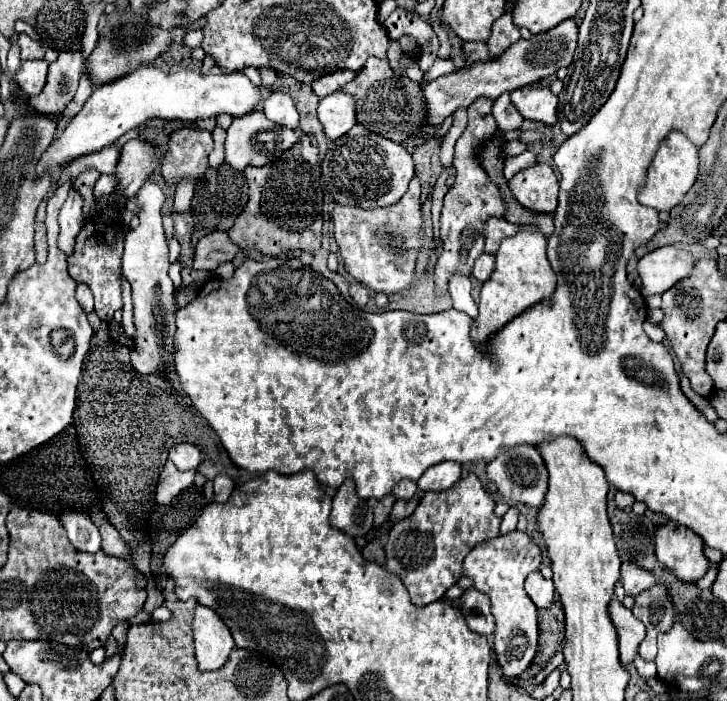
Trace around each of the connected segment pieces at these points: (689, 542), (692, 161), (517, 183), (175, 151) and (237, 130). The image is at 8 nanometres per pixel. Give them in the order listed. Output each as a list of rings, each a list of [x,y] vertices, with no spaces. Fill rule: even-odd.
[[[675,521],[657,529],[655,555],[663,567],[687,583],[701,579],[709,567],[709,561],[703,555],[703,539]]]
[[[671,131],[665,141],[659,145],[651,165],[647,167],[645,183],[639,189],[639,201],[657,211],[669,211],[681,203],[687,191],[693,187],[699,171],[699,155],[697,147],[679,131]]]
[[[537,163],[521,169],[509,187],[523,207],[539,213],[553,213],[557,209],[557,189],[559,181],[553,169],[545,163]]]
[[[181,129],[171,133],[169,149],[161,161],[161,175],[169,185],[177,187],[183,175],[199,179],[209,167],[207,157],[213,149],[209,131],[203,129]]]
[[[251,111],[243,117],[235,117],[231,127],[227,129],[225,161],[237,171],[243,171],[247,165],[261,167],[261,165],[267,165],[269,161],[273,161],[275,157],[279,157],[281,153],[285,153],[287,149],[291,149],[299,141],[299,137],[301,135],[297,129],[275,125],[273,121],[269,121],[263,115],[263,111]]]

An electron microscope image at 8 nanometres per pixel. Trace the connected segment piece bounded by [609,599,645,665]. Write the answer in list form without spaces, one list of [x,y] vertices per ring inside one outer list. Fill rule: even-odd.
[[[617,599],[609,603],[609,615],[611,615],[611,623],[615,625],[617,637],[619,637],[619,659],[623,665],[629,665],[633,661],[633,655],[637,653],[639,643],[645,637],[645,627]]]

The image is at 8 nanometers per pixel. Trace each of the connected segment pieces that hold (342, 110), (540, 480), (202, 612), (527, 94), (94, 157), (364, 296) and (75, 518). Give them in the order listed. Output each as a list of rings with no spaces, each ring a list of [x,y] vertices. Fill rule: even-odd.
[[[341,91],[331,93],[319,101],[317,117],[323,125],[325,137],[329,141],[335,141],[357,123],[355,121],[355,99]]]
[[[519,445],[513,451],[501,449],[497,453],[497,457],[485,465],[485,471],[487,471],[487,479],[497,485],[499,493],[505,499],[519,501],[519,503],[531,505],[531,507],[543,505],[543,497],[547,491],[547,469],[545,469],[545,463],[543,463],[539,451],[533,449],[533,445]]]
[[[197,605],[193,619],[193,635],[195,635],[195,659],[201,671],[219,669],[229,653],[235,649],[235,641],[231,631],[223,623],[213,609]]]
[[[527,85],[511,91],[515,109],[529,121],[555,125],[557,121],[557,95],[547,85]]]
[[[107,145],[107,147],[103,147],[103,149],[97,151],[97,153],[83,155],[81,159],[73,161],[67,169],[61,171],[61,177],[59,177],[57,185],[63,185],[65,181],[75,179],[81,171],[85,171],[85,169],[89,169],[89,167],[91,167],[91,169],[99,169],[99,173],[113,175],[115,169],[117,169],[119,153],[121,153],[121,147],[117,147],[117,145]]]
[[[353,283],[351,289],[349,289],[349,293],[351,293],[351,297],[355,299],[357,305],[361,305],[361,307],[367,305],[367,301],[369,301],[369,289],[363,283]]]
[[[63,509],[59,513],[59,521],[67,531],[69,541],[87,553],[95,553],[97,549],[101,549],[101,537],[99,531],[95,529],[93,521],[89,519],[89,515],[81,513],[81,511],[71,511],[71,509]]]

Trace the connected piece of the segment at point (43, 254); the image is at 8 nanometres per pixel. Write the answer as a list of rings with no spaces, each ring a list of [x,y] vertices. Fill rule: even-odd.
[[[45,201],[37,209],[37,221],[35,221],[35,251],[37,251],[37,263],[43,263],[47,259],[47,237],[45,237]]]

